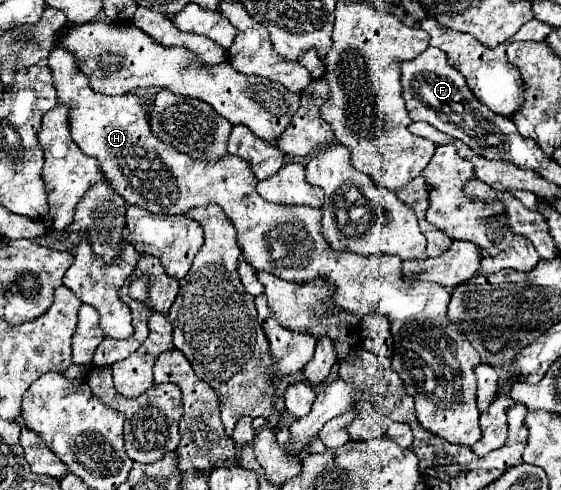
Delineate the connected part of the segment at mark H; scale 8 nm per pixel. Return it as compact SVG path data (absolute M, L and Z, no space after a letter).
M53 46L49 68L53 72L57 102L71 108L71 138L87 156L97 158L103 176L127 204L141 206L149 212L185 214L189 208L215 202L237 228L239 248L255 270L271 272L295 284L321 276L335 284L335 306L339 310L353 312L357 318L373 310L383 312L391 320L395 338L391 366L403 380L405 392L415 398L419 424L451 444L473 446L481 440L477 380L473 376L473 368L477 368L481 358L465 334L447 318L447 304L451 300L447 288L423 280L403 280L401 258L391 254L367 258L353 252L333 252L321 236L321 208L263 200L255 190L257 178L251 166L237 156L227 154L217 162L201 162L165 146L153 136L147 124L141 96L105 96L93 92L87 76L77 72L75 58L63 52L61 46Z

